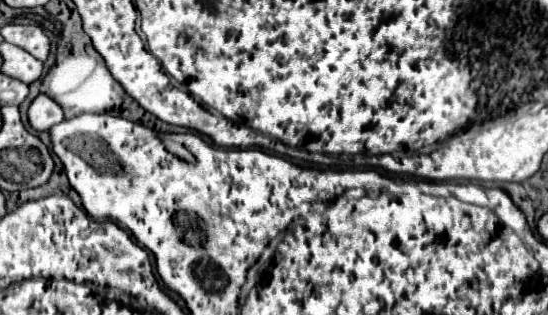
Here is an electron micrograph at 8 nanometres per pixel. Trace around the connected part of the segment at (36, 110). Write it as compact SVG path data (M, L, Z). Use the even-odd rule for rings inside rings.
M47 95L35 97L35 101L29 107L29 123L35 131L49 131L53 125L61 123L63 119L65 119L65 113L61 105Z

